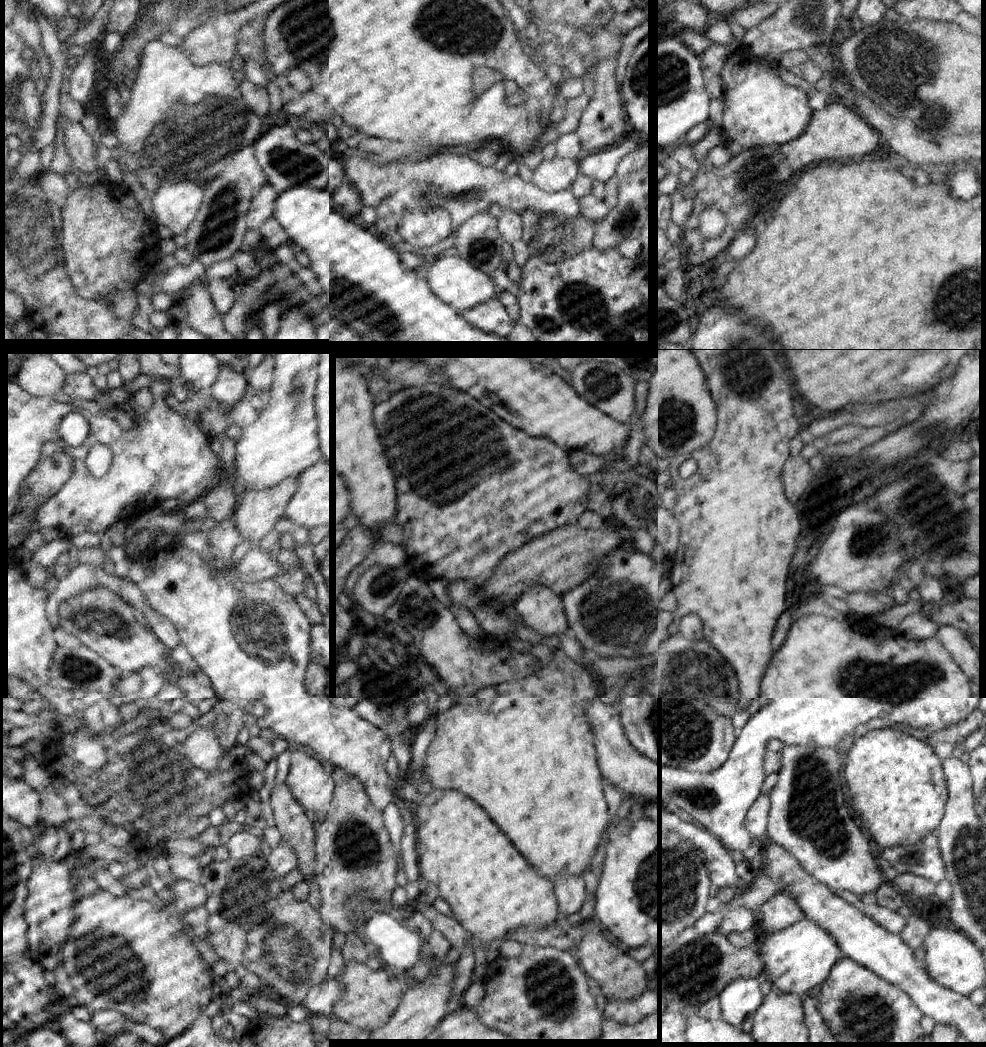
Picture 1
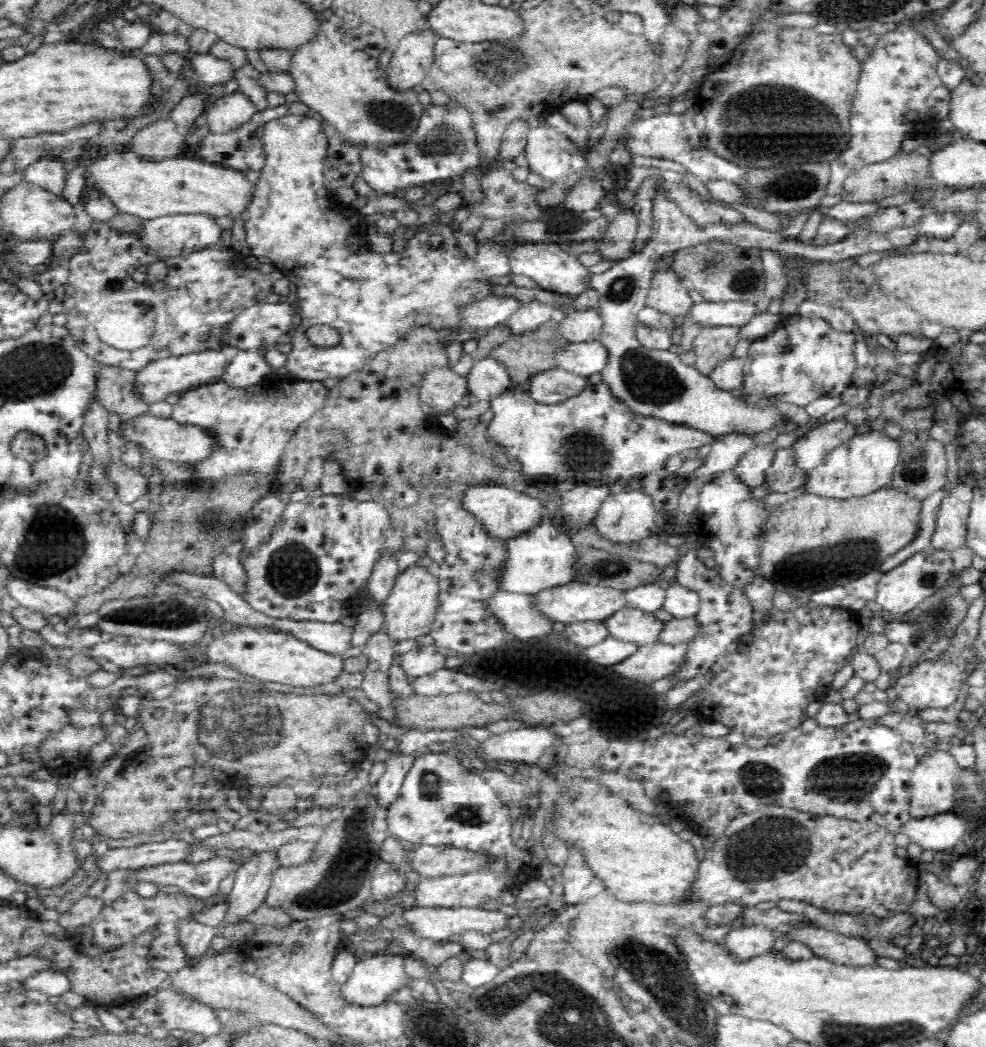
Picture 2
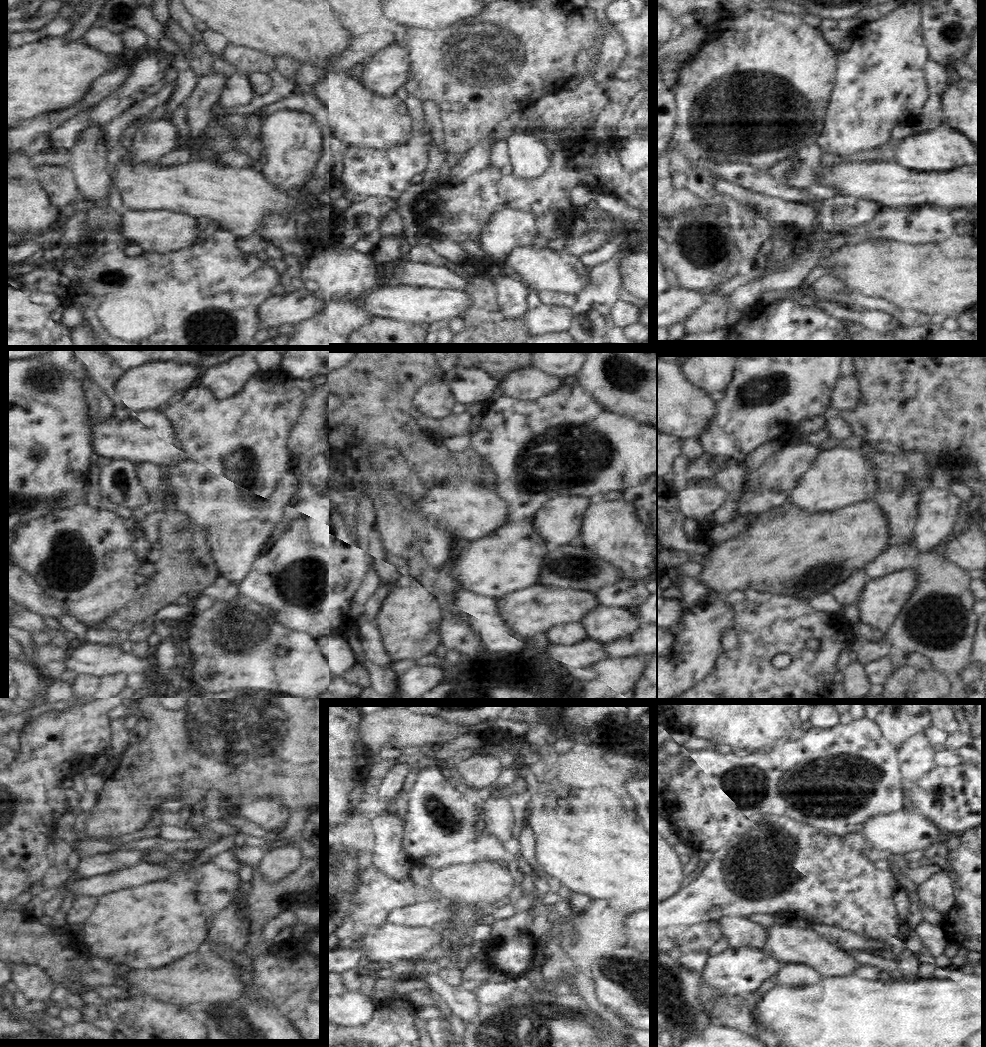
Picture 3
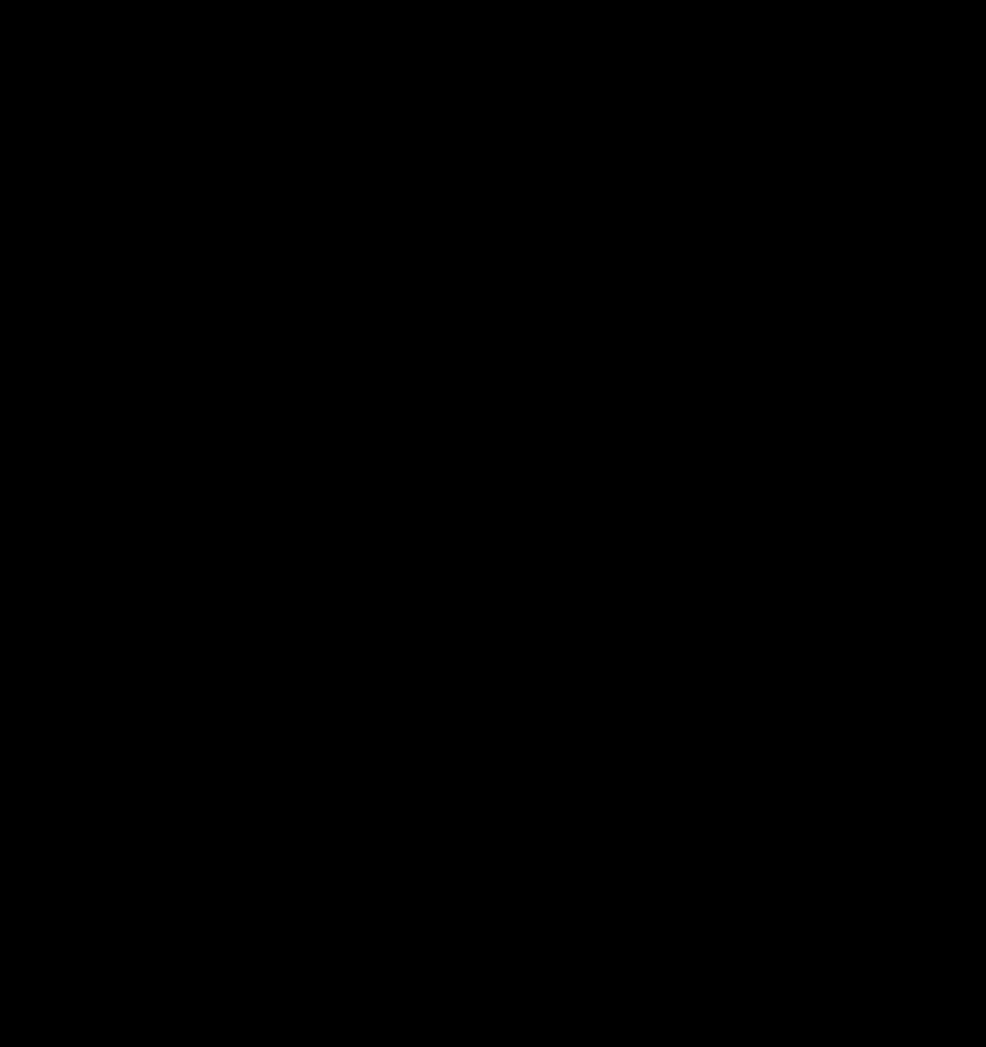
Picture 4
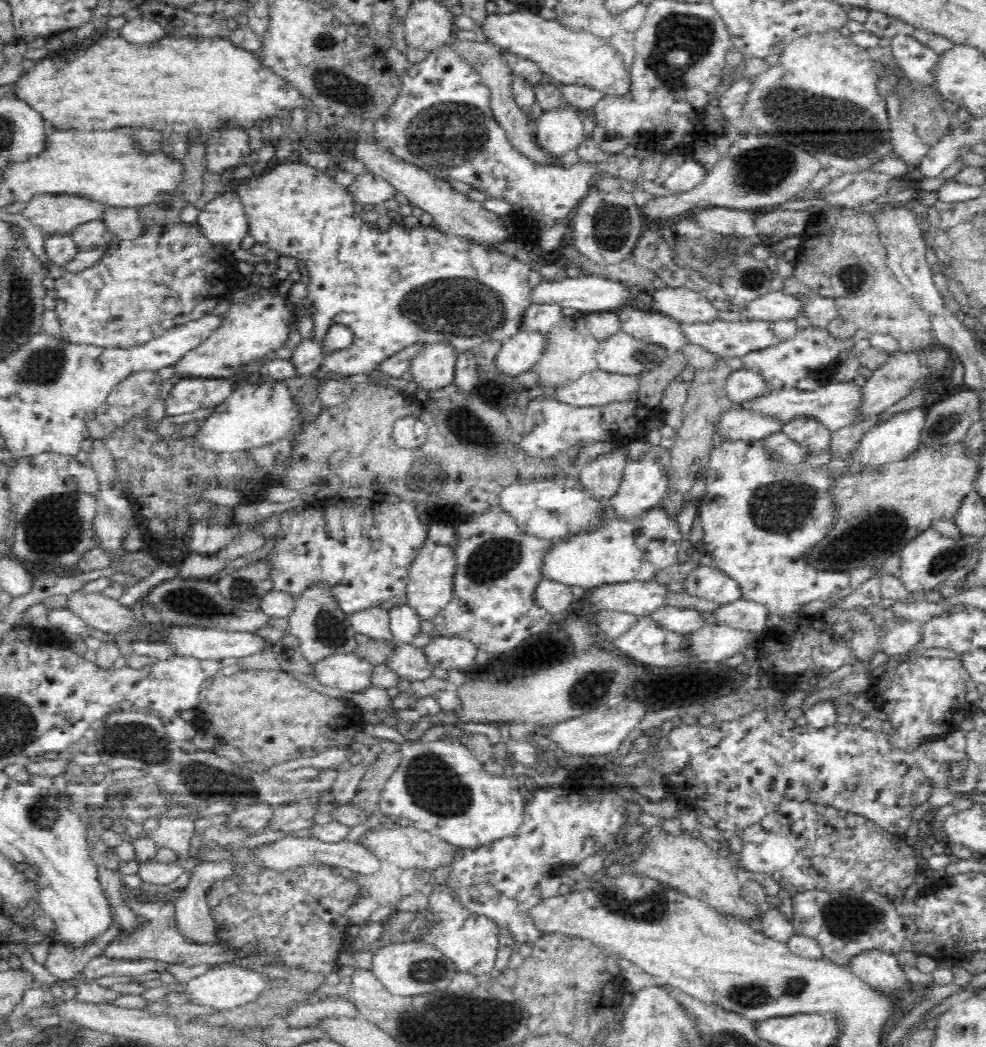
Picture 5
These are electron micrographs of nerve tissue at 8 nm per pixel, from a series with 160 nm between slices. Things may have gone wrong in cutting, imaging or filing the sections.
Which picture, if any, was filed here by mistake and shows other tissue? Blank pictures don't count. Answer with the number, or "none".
1

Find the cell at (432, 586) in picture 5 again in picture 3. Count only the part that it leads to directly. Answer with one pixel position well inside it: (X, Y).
(410, 617)

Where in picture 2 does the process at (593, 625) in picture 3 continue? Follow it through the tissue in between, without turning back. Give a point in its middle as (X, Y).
(642, 628)

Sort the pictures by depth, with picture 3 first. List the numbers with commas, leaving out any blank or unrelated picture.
3, 2, 5

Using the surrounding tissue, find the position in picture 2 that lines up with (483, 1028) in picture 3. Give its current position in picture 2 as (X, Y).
(485, 1014)

